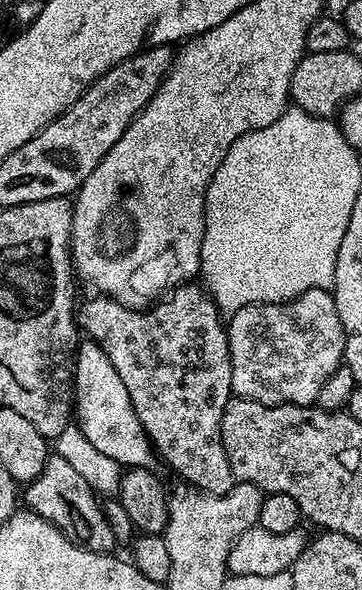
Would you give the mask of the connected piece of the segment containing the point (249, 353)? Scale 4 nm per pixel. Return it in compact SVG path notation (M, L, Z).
M311 288L292 300L286 300L283 304L247 304L237 312L231 313L226 324L228 330L228 345L232 351L232 391L241 400L253 400L263 404L297 404L303 408L316 404L318 390L326 383L326 378L334 374L344 364L344 327L342 318L338 318L338 306L336 297L329 289Z

